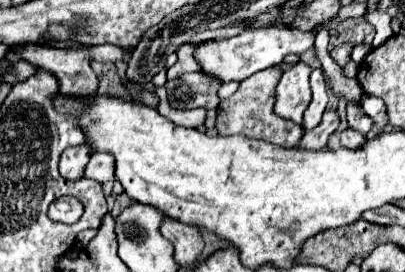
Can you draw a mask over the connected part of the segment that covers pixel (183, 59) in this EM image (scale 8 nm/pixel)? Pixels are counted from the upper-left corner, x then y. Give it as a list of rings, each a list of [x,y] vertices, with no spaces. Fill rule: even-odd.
[[[184,43],[178,49],[178,61],[174,67],[168,69],[168,79],[176,79],[178,75],[188,73],[188,71],[198,71],[200,63],[196,63],[196,59],[194,59],[196,49],[198,49],[198,45],[192,45],[192,43]]]

